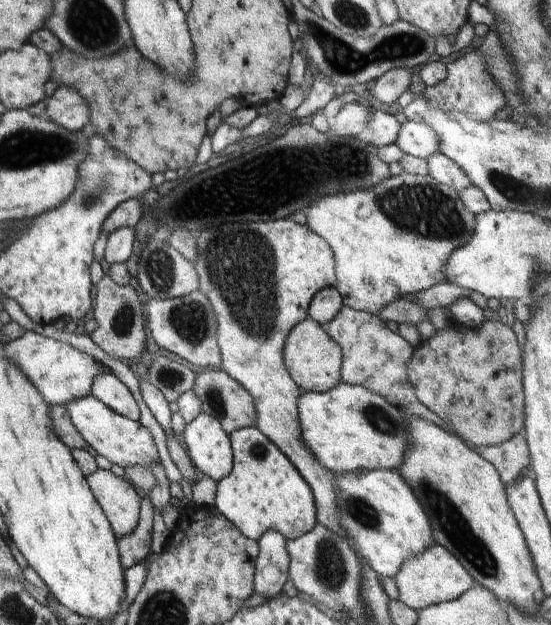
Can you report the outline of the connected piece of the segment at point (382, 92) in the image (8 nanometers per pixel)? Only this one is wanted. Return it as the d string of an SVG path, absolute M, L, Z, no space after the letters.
M412 68L390 69L376 79L371 92L372 98L380 103L394 103L405 91L415 88L415 85L410 82L412 74Z

